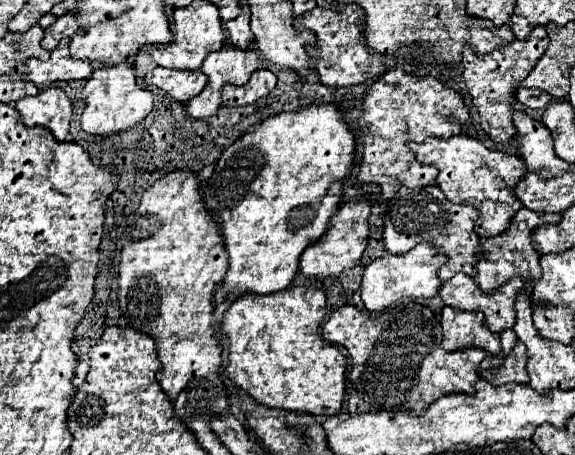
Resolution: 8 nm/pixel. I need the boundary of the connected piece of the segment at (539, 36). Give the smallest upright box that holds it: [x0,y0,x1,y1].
[462,27,548,143]

